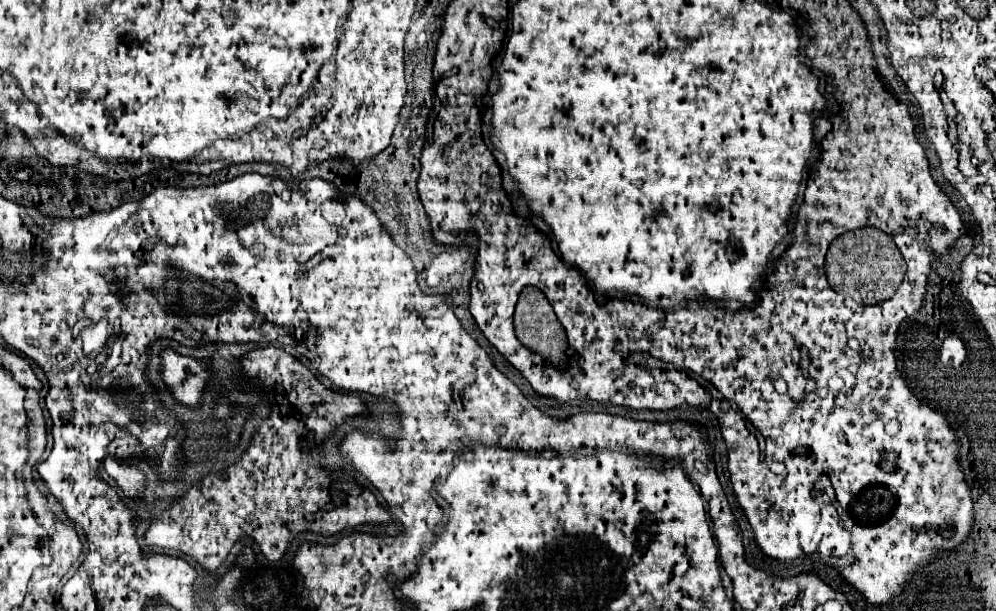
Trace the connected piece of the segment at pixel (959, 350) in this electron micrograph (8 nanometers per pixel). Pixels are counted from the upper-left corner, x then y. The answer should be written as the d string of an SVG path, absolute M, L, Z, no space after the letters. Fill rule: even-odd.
M956 335L946 337L939 349L939 359L944 365L959 367L967 359L967 349Z

